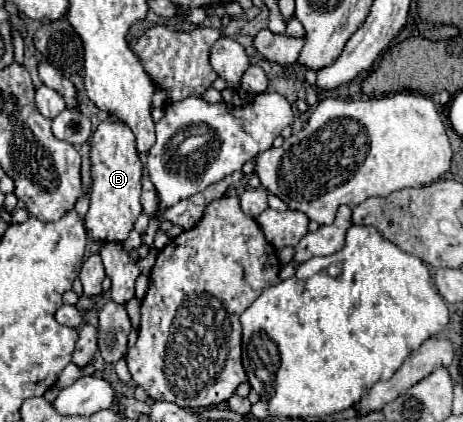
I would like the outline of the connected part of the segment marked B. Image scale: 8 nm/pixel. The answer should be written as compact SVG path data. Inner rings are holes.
M114 118L102 122L92 136L90 162L92 162L94 186L92 186L90 210L84 216L86 232L96 244L106 244L106 242L122 244L126 242L128 234L134 228L136 218L142 212L142 204L140 204L142 162L134 148L132 130L126 124L116 122Z

